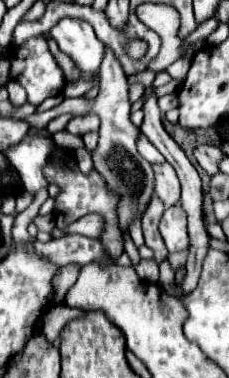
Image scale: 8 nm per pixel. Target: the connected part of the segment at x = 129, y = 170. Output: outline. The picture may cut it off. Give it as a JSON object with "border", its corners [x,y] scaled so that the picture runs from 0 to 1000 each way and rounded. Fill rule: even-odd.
{"border":[[[459,119],[459,140],[450,140],[450,161],[441,161],[441,220],[432,220],[432,246],[406,262],[380,257],[336,257],[336,262],[284,262],[266,278],[188,294],[188,299],[144,299],[118,325],[135,325],[135,336],[205,336],[205,325],[231,310],[258,310],[275,299],[310,299],[310,304],[389,304],[415,299],[441,310],[441,341],[432,341],[432,384],[424,394],[397,405],[406,410],[406,447],[424,447],[432,458],[450,458],[450,468],[467,474],[467,489],[493,511],[511,511],[528,521],[511,563],[520,563],[520,601],[528,606],[563,606],[563,585],[590,569],[624,569],[642,537],[668,521],[668,452],[659,452],[659,431],[633,426],[607,399],[598,399],[598,362],[607,362],[607,341],[572,325],[563,299],[572,299],[572,267],[563,267],[563,220],[555,220],[555,198],[520,167],[520,156],[502,151],[502,140]]]}

